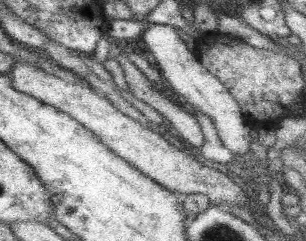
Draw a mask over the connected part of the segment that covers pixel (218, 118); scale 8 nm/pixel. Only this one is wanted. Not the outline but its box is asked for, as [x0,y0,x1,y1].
[142,24,253,157]

